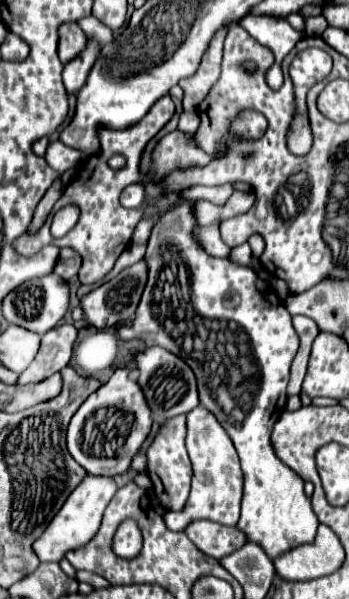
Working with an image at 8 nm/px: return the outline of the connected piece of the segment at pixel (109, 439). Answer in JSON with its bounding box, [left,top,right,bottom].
[67,369,151,475]

